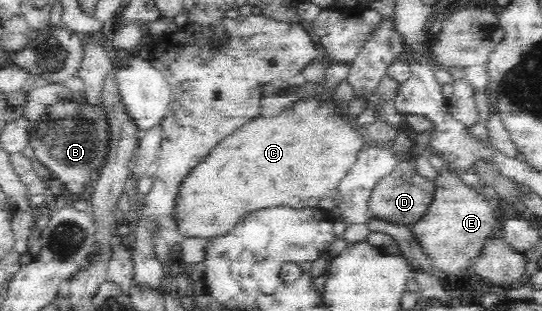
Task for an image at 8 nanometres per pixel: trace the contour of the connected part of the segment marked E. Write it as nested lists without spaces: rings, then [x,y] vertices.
[[[445,163],[434,181],[436,191],[432,205],[421,222],[411,225],[415,238],[426,255],[433,258],[440,276],[461,277],[472,270],[473,260],[481,255],[485,241],[499,232],[497,206],[487,201],[477,189],[467,187],[461,177]]]

